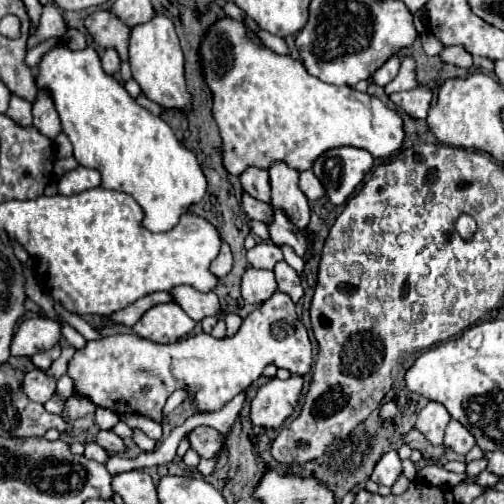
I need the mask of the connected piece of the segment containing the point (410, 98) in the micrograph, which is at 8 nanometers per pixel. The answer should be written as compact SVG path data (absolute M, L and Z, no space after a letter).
M417 87L411 91L401 91L401 93L391 93L389 99L399 105L409 117L413 119L425 119L427 117L427 109L431 105L431 91Z

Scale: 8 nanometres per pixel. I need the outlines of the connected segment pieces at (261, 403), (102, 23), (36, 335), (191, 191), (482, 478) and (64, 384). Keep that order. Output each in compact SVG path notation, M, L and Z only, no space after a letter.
M293 375L285 381L273 377L265 383L255 399L251 401L251 421L265 429L277 429L293 413L293 407L299 399L303 379Z
M95 11L89 17L85 17L85 29L91 33L95 43L101 49L113 47L119 53L119 59L127 59L127 47L129 47L129 27L119 21L109 11Z
M33 317L21 321L11 343L11 355L31 357L39 351L51 349L61 337L61 325L47 317Z
M57 45L41 59L35 81L39 87L49 89L57 113L61 117L63 133L67 133L67 137L71 139L77 163L97 169L103 177L103 187L129 193L143 209L145 217L141 225L145 229L155 233L171 231L179 223L181 215L205 197L207 179L197 163L197 157L177 141L175 133L161 117L137 105L137 101L125 91L125 87L115 77L103 73L99 55L93 47L85 47L83 51L71 51L65 45Z
M483 471L481 475L477 475L477 477L473 477L473 479L467 479L467 481L479 483L481 487L493 487L493 485L497 485L497 483L501 481L501 477L497 477L497 475L491 473L491 471Z
M63 375L59 381L57 381L57 393L59 397L63 399L69 399L73 395L73 379L69 375Z

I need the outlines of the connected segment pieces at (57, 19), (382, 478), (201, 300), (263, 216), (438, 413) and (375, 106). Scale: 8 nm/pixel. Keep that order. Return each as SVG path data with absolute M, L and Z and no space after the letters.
M49 1L45 7L43 7L43 15L41 15L41 25L37 27L35 35L29 37L27 41L27 49L39 45L41 41L49 39L49 37L63 37L67 31L65 23L63 23L63 17L59 13L59 9Z
M387 451L387 455L383 455L379 459L379 463L375 465L371 479L375 483L391 487L395 483L395 479L399 477L399 473L401 473L401 459L399 459L397 451Z
M179 285L179 287L173 287L169 293L173 301L195 321L201 321L219 311L219 299L213 291L201 293L201 291L195 291L193 287Z
M243 191L243 195L241 195L241 205L251 219L259 219L265 225L271 223L271 207L267 207L265 203L259 203L257 199L251 199L251 195L247 195L247 191Z
M429 401L417 415L417 423L415 427L433 443L439 445L443 443L443 433L447 423L451 421L451 415L447 413L447 409L441 403Z
M231 17L217 19L205 31L199 59L203 79L213 93L213 119L221 135L219 151L231 175L241 175L247 165L267 169L277 159L305 171L321 153L343 145L367 149L383 159L401 147L403 121L377 97L315 79L301 61L257 47L247 37L245 25Z

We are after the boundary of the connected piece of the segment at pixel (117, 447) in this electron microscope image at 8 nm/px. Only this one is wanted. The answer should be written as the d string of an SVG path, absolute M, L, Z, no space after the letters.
M99 429L99 433L97 433L97 443L99 443L105 451L109 451L109 453L119 453L119 451L125 449L123 439L117 437L117 435L115 435L113 431L109 431L109 429Z

